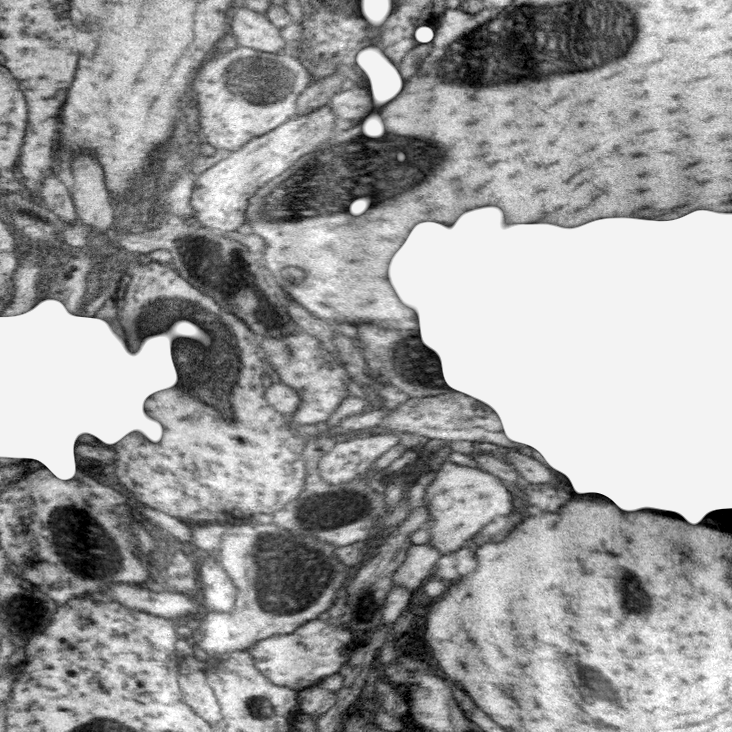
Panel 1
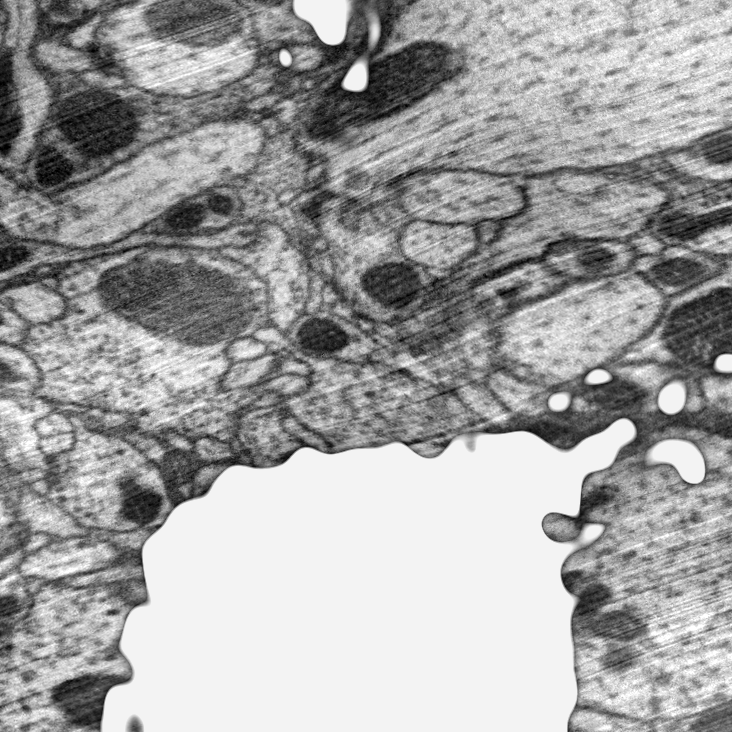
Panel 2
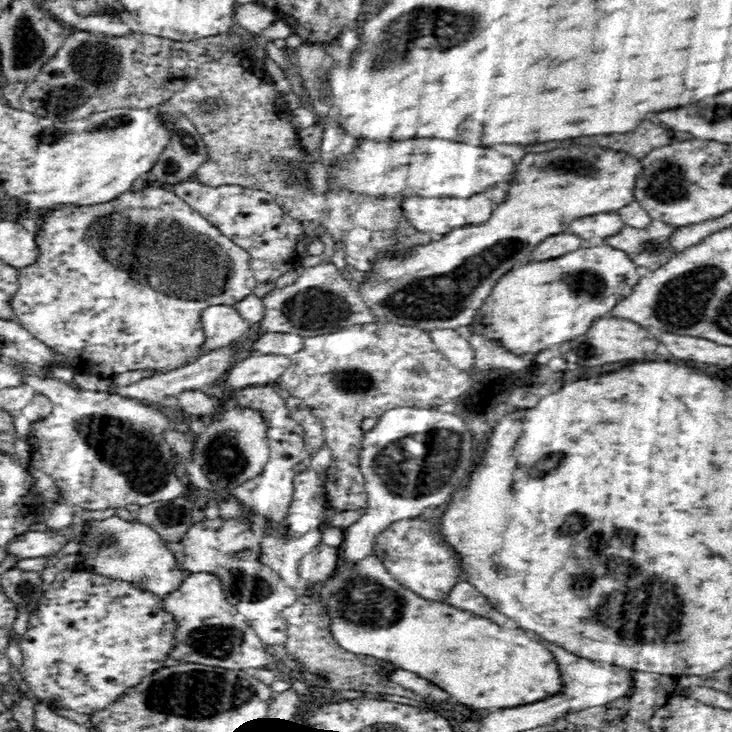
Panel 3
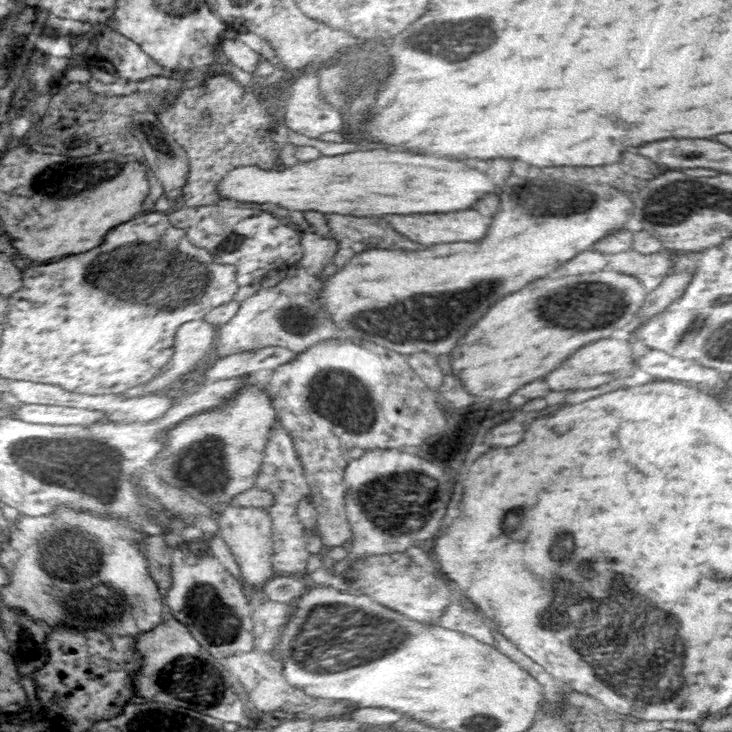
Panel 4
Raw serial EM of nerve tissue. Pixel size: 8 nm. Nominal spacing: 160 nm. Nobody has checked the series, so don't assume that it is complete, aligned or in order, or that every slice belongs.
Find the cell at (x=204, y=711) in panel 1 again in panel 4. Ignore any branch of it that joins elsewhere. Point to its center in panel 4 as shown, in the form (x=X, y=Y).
(x=92, y=572)

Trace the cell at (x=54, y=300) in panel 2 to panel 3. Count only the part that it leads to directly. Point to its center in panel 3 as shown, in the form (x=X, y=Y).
(x=12, y=242)

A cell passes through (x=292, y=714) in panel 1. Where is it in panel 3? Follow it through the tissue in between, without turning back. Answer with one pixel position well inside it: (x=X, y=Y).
(x=254, y=588)

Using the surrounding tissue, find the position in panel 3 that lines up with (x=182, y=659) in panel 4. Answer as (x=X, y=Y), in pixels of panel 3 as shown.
(x=198, y=617)

